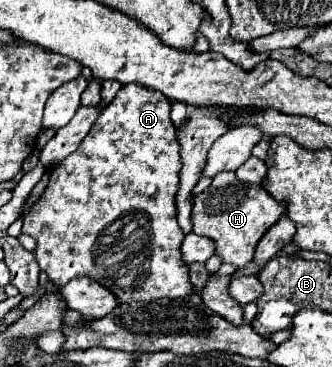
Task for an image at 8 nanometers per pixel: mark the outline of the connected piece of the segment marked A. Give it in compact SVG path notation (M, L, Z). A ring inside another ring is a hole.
M139 84L123 86L115 100L103 108L103 114L99 114L79 148L55 166L55 170L47 170L35 184L23 204L21 232L35 238L37 248L33 254L51 282L65 286L75 276L89 276L109 288L119 302L151 302L163 296L187 298L191 294L189 270L181 262L179 252L185 238L175 218L181 156L177 128L169 112L171 102L163 94ZM99 238L101 258L95 258Z

